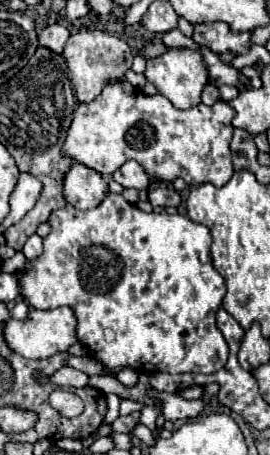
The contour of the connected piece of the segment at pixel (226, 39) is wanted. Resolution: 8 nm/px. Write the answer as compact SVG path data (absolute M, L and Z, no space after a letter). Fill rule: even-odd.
M201 23L195 25L193 41L199 45L207 45L215 55L243 55L251 49L251 35L251 31L233 33L225 23Z

